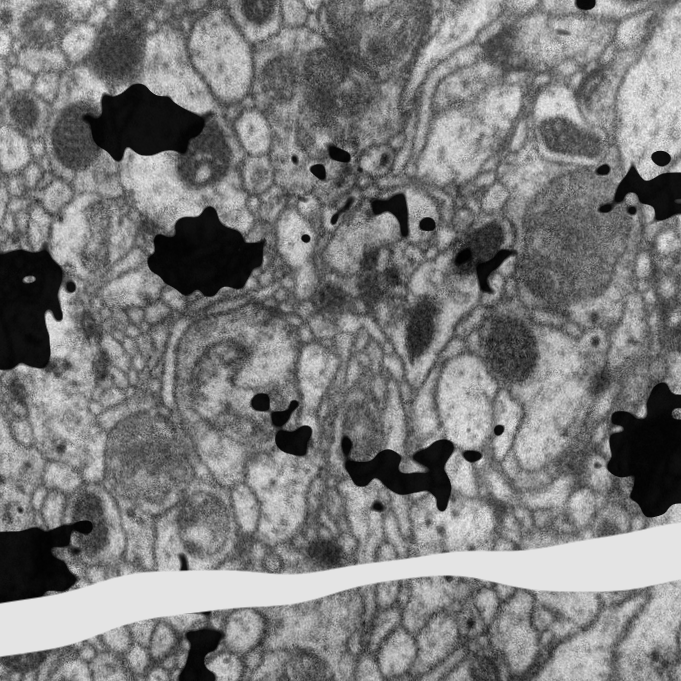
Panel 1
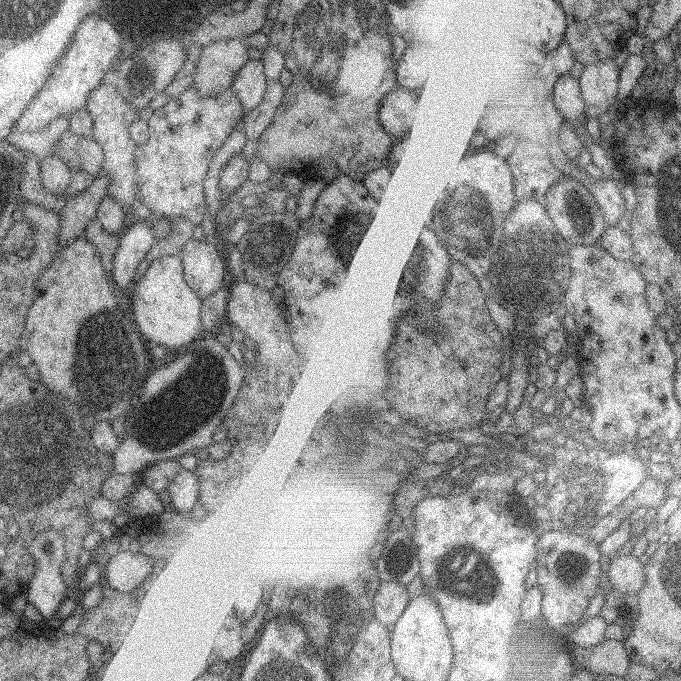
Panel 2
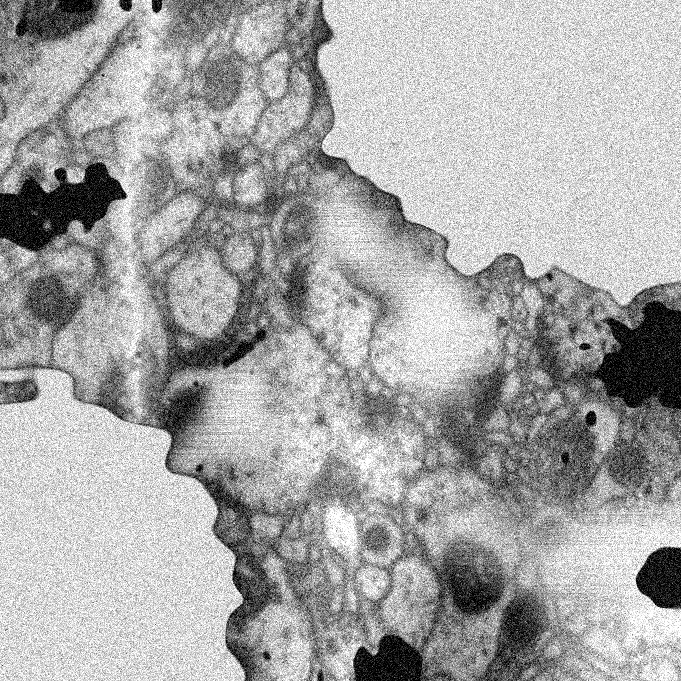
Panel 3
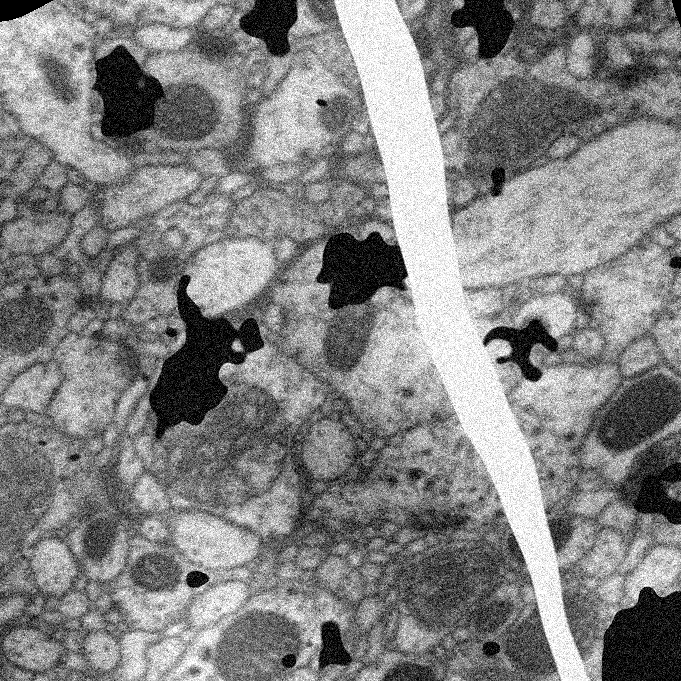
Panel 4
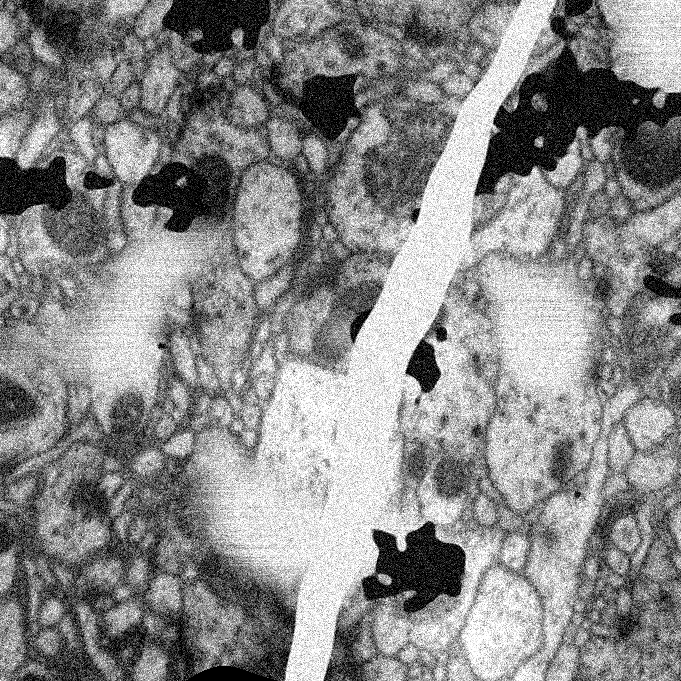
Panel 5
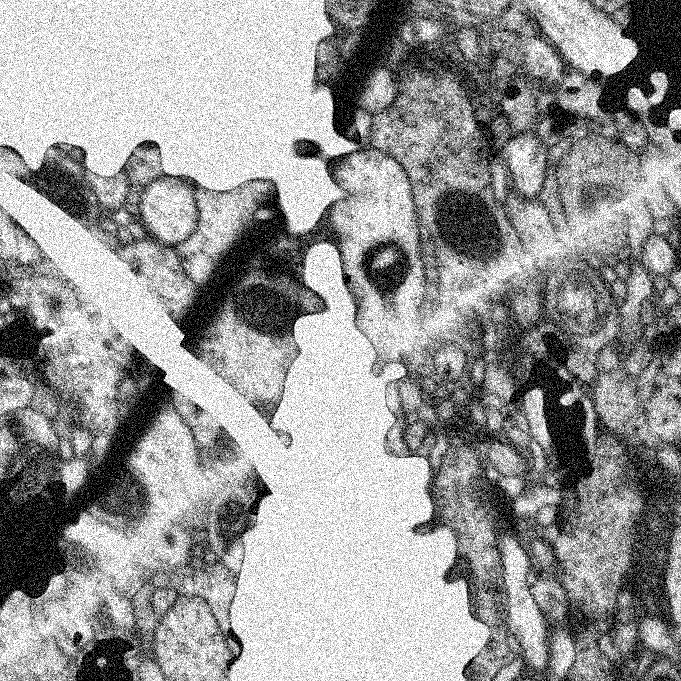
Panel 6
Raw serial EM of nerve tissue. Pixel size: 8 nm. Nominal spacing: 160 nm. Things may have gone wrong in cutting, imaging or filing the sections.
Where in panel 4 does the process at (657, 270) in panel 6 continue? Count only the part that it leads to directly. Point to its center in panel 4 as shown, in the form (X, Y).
(157, 39)

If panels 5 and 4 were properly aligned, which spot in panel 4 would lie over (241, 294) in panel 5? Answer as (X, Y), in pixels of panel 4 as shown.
(290, 240)

